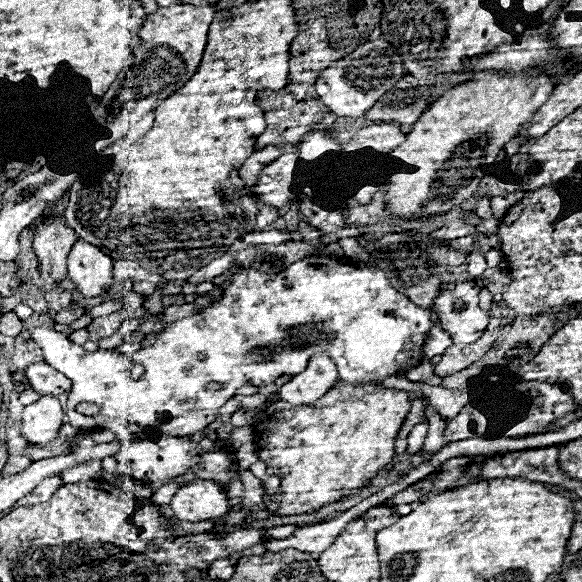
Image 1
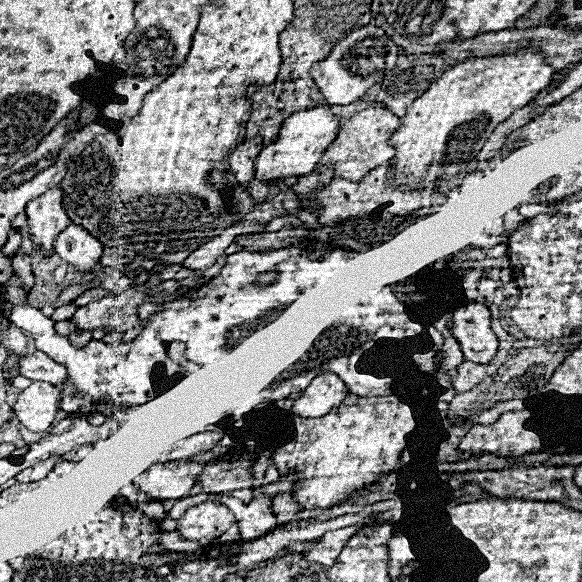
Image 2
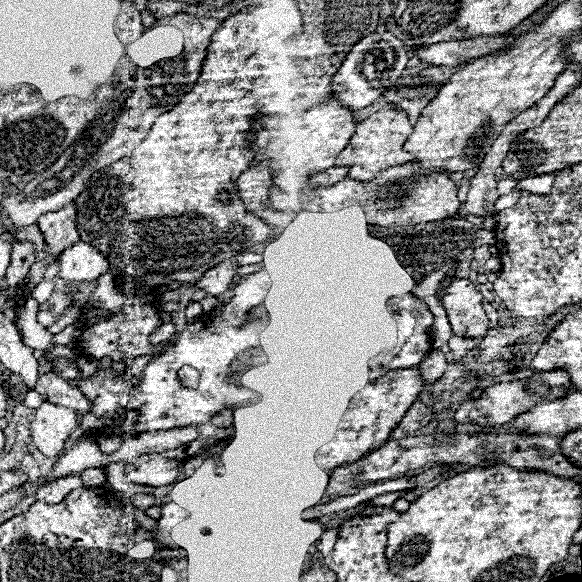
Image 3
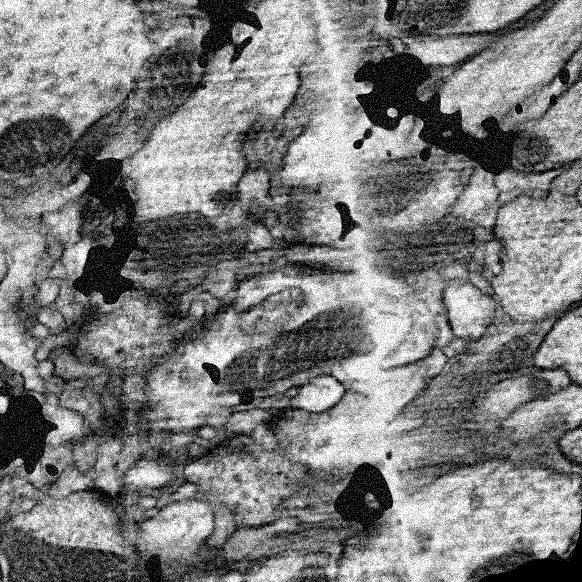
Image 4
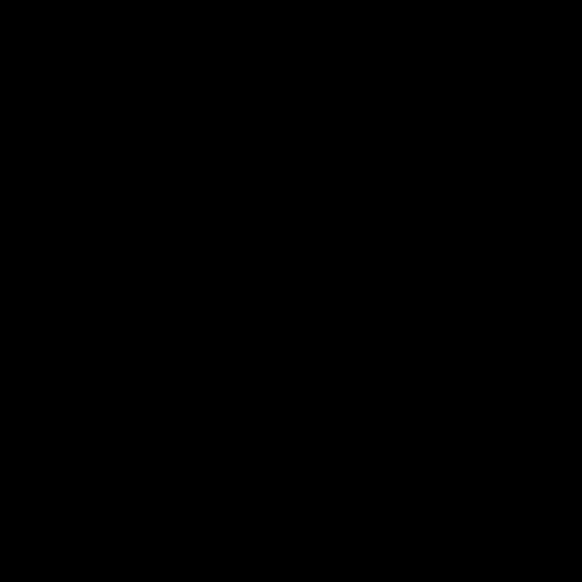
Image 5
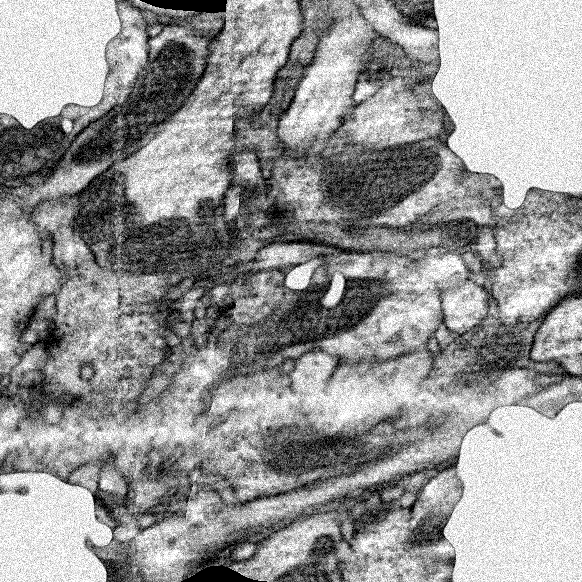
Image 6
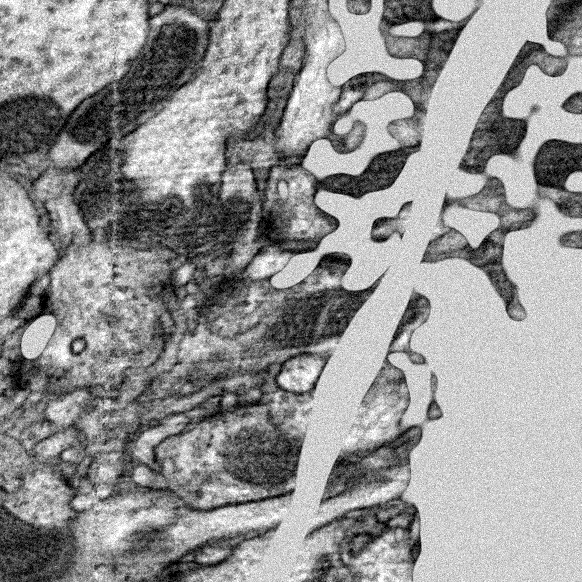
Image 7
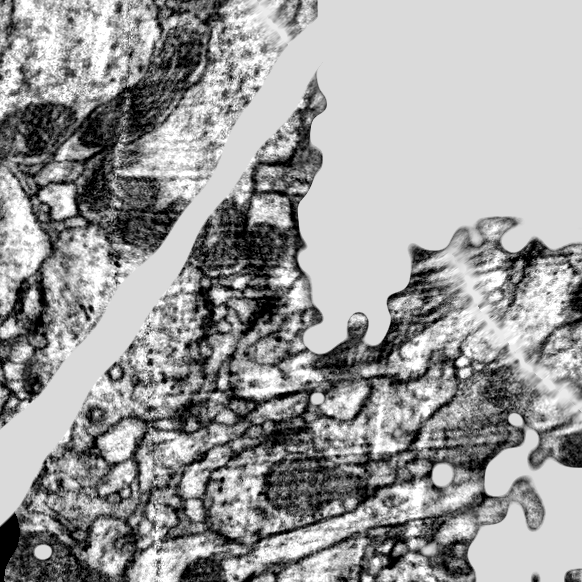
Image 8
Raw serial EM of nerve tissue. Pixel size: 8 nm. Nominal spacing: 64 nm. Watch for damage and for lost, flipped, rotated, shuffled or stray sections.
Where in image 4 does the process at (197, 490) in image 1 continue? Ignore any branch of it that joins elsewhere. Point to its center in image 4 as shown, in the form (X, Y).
(180, 530)

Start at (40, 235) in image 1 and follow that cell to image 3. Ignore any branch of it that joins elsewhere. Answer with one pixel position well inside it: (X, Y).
(59, 227)

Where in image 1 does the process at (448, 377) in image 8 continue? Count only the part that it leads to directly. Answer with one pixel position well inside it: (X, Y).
(324, 451)

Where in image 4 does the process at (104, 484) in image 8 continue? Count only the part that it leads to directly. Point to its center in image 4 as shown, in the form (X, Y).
(71, 481)

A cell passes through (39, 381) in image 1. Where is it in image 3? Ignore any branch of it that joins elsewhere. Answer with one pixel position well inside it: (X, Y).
(51, 387)

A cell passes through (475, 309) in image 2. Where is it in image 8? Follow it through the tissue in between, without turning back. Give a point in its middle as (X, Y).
(486, 343)

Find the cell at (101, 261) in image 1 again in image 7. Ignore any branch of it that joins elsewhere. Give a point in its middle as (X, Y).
(63, 209)

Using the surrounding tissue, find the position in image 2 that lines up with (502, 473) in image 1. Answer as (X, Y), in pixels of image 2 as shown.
(516, 493)

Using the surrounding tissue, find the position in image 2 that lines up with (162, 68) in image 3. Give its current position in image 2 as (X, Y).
(152, 45)

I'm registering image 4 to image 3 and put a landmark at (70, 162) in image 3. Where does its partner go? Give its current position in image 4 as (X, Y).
(72, 164)

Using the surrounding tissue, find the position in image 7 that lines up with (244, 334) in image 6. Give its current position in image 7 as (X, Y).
(231, 341)

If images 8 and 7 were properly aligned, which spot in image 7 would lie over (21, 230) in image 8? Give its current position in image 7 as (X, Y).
(31, 240)

